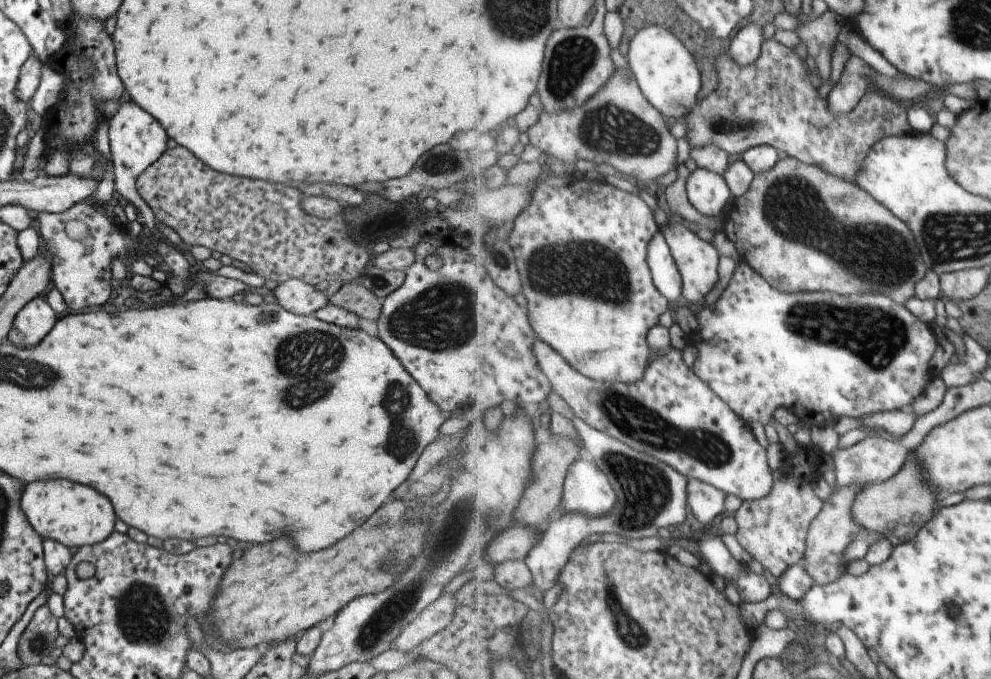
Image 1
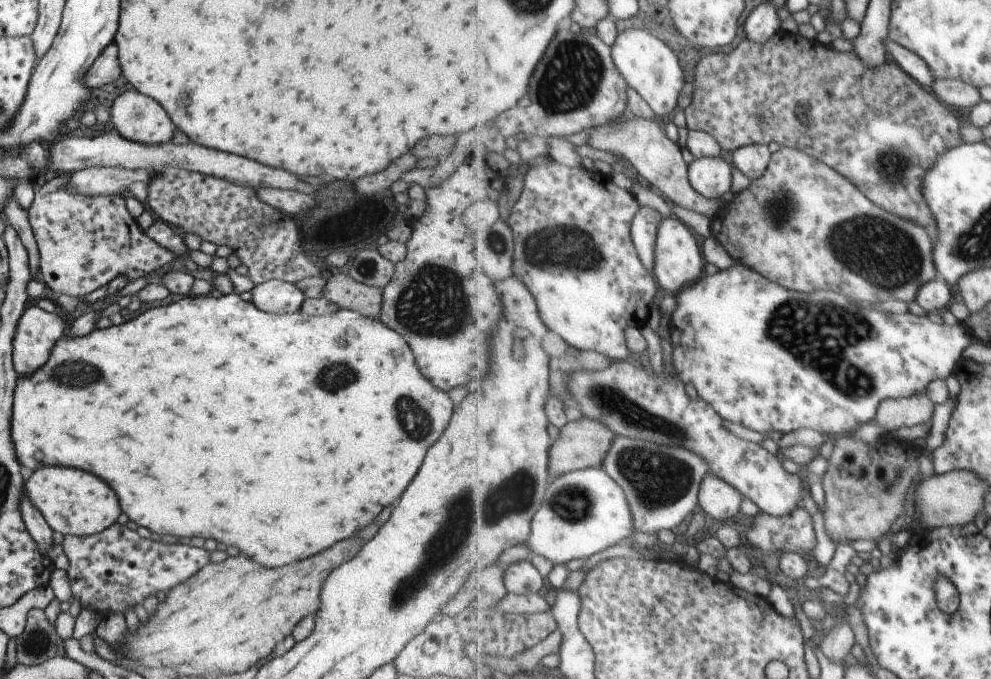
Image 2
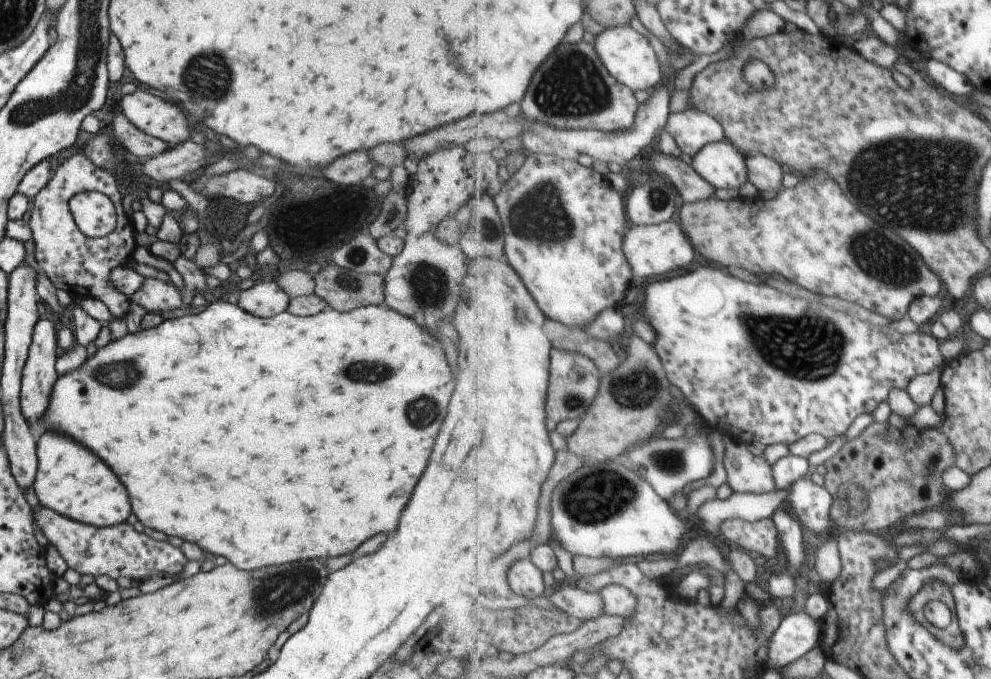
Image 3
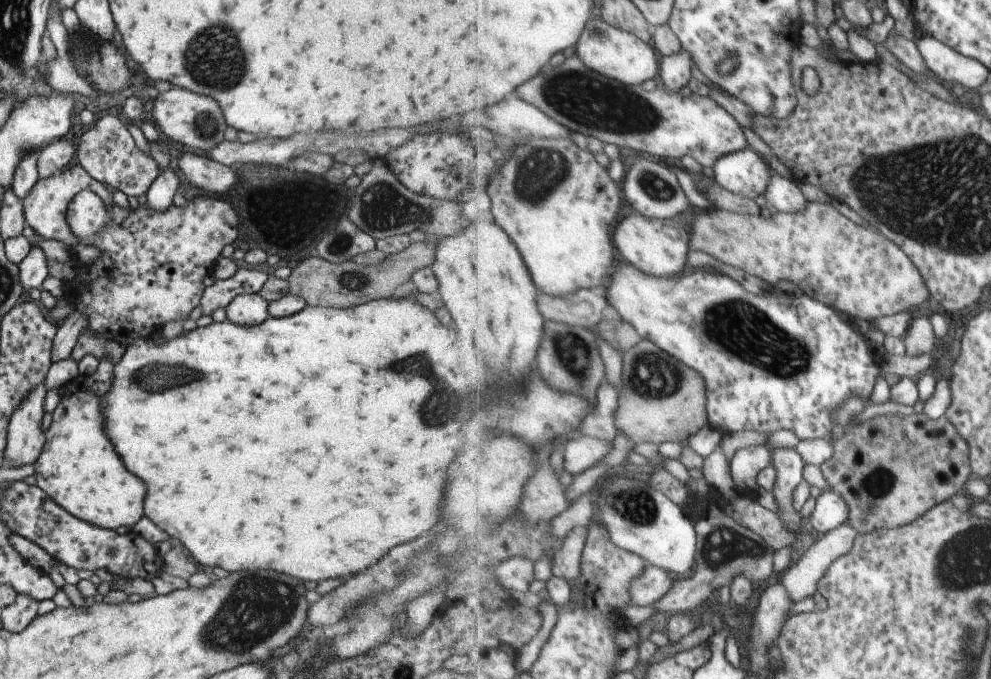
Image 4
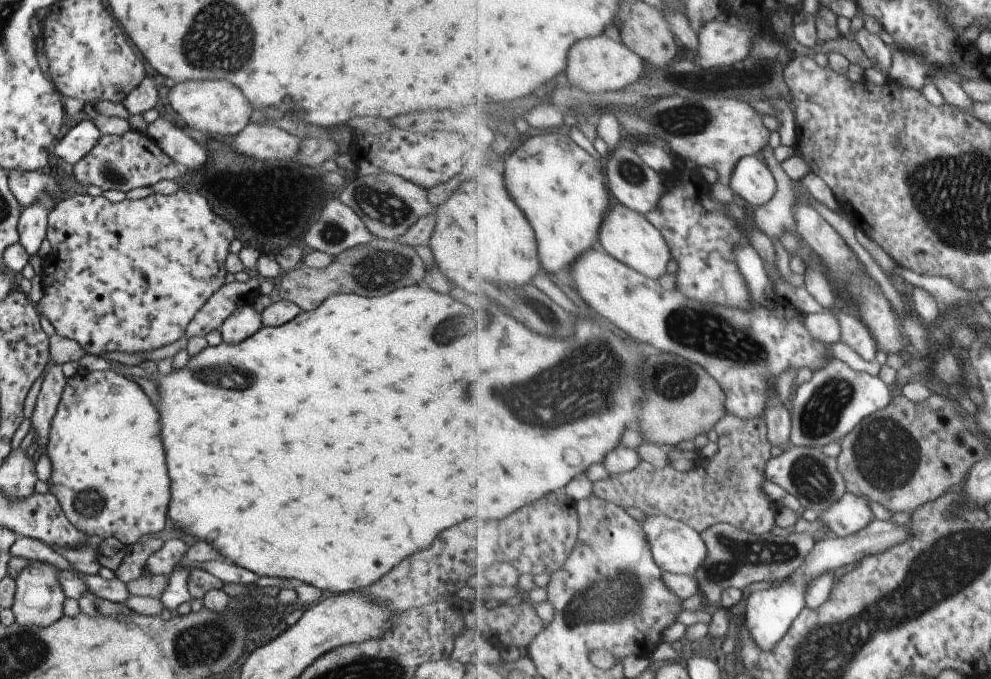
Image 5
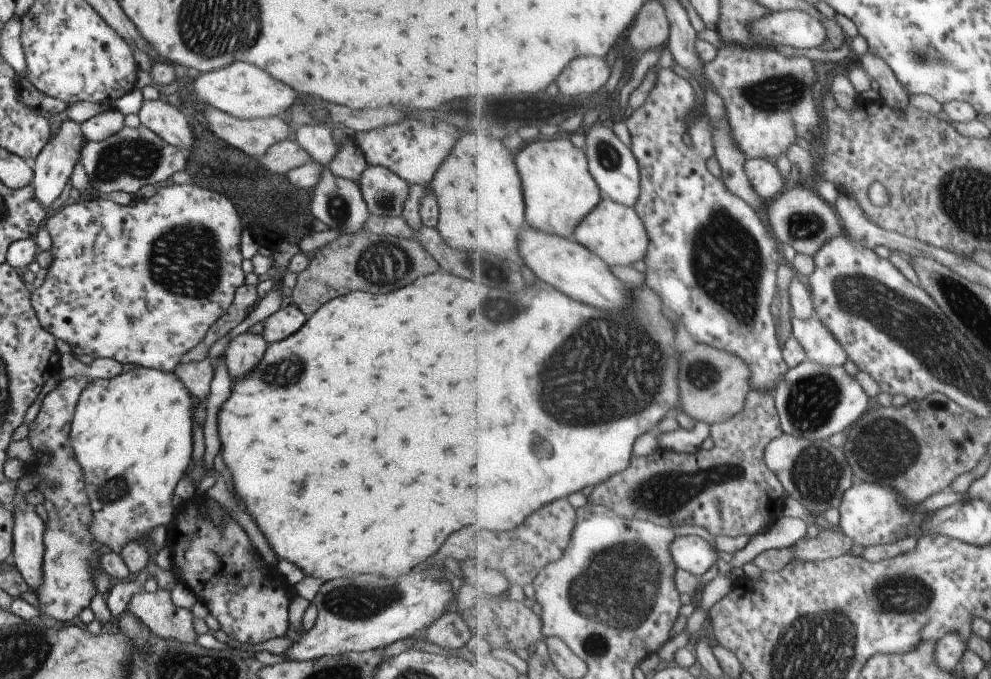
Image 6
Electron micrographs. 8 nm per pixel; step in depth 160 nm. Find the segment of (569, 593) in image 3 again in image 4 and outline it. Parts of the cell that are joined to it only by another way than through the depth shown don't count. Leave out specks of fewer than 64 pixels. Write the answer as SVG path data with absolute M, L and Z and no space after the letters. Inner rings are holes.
M646 564L644 573L630 587L635 606L647 606L662 599L674 587L673 578L668 570Z

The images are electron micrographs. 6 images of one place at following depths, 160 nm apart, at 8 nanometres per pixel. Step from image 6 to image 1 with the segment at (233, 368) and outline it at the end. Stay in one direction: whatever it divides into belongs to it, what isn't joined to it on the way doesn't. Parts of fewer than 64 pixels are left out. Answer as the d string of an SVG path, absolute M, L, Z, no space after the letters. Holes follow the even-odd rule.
M297 279L276 284L270 294L282 309L296 315L313 315L319 307L329 303L321 291Z

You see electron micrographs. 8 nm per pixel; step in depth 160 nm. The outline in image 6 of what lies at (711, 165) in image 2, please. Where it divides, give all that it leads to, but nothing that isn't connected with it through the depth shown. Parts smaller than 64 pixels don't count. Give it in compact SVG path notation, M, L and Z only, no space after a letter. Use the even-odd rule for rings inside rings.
M747 158L745 170L754 189L763 200L770 203L789 185L788 179L781 176L779 168L764 158Z

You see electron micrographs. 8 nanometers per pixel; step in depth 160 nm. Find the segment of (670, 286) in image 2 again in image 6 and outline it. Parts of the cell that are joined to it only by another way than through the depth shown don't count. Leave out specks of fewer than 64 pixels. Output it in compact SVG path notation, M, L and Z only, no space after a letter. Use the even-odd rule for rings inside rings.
M607 196L580 222L572 238L599 255L608 265L636 264L640 269L649 250L648 230L637 211Z

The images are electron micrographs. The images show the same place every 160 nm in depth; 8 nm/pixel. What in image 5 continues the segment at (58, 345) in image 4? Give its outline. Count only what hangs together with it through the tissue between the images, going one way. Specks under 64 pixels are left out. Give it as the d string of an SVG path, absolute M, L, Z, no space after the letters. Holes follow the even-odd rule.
M51 364L47 368L30 416L30 427L33 430L30 449L34 452L35 448L39 448L42 450L41 455L46 453L50 422L56 413L66 379L62 373L62 366Z

